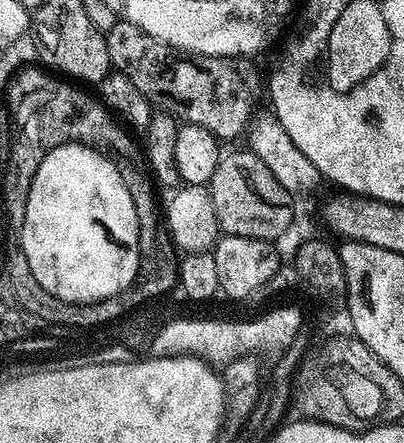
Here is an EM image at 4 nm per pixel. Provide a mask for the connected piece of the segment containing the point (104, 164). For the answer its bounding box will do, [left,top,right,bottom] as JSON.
[22,142,138,302]

